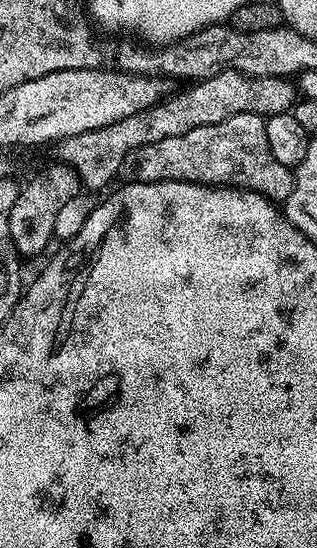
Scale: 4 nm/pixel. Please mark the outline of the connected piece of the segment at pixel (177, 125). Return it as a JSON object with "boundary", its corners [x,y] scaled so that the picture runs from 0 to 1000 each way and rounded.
{"boundary":[[[700,130],[656,144],[606,150],[593,159],[603,159],[593,166],[552,175],[543,172],[445,206],[420,206],[420,214],[382,214],[382,221],[356,221],[356,228],[331,228],[331,235],[293,235],[196,255],[183,263],[183,288],[243,314],[265,343],[312,352],[350,325],[375,319],[410,276],[483,265],[483,257],[521,257],[521,250],[571,250],[571,243],[596,243],[596,235],[621,235],[634,228],[685,228],[685,221],[710,221],[760,206],[833,214],[899,206],[918,203],[937,186],[934,153],[915,142],[874,137]]]}

